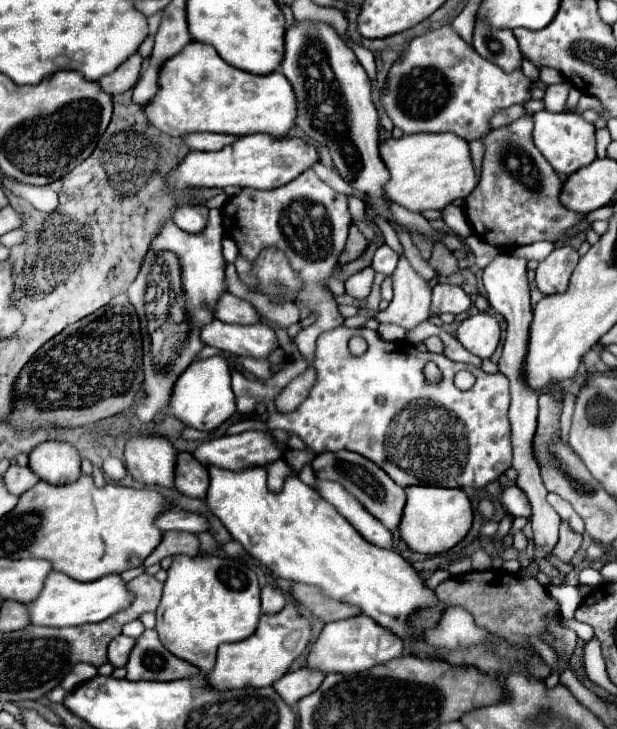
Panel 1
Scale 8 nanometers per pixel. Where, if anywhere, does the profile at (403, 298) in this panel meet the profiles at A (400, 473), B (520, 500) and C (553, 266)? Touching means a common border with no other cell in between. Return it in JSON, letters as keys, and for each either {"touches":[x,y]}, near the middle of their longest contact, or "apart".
{"A":{"touches":[352,327]},"B":"apart","C":"apart"}

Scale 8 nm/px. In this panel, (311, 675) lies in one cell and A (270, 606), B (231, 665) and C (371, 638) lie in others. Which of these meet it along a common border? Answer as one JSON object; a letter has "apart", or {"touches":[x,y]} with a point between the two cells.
{"A":"apart","B":{"touches":[280,677]},"C":{"touches":[315,668]}}

